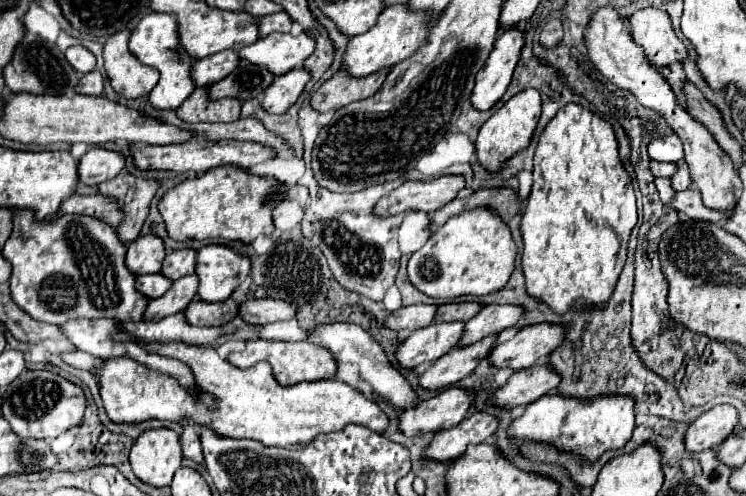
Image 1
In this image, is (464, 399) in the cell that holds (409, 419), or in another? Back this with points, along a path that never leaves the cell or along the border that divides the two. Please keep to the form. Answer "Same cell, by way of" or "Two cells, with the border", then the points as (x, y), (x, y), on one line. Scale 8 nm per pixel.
Same cell, by way of (411, 423), (441, 409)

